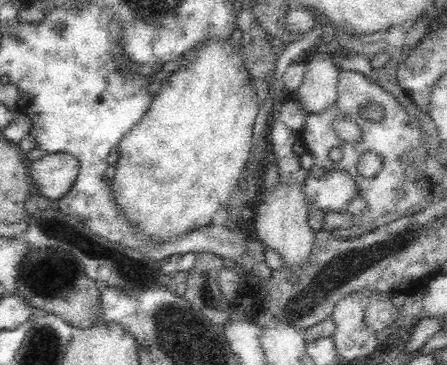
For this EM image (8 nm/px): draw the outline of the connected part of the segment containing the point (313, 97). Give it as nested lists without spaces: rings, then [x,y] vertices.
[[[318,52],[317,56],[311,59],[302,60],[306,62],[307,72],[293,97],[299,101],[305,112],[327,112],[338,98],[340,67],[337,59],[327,53]]]

